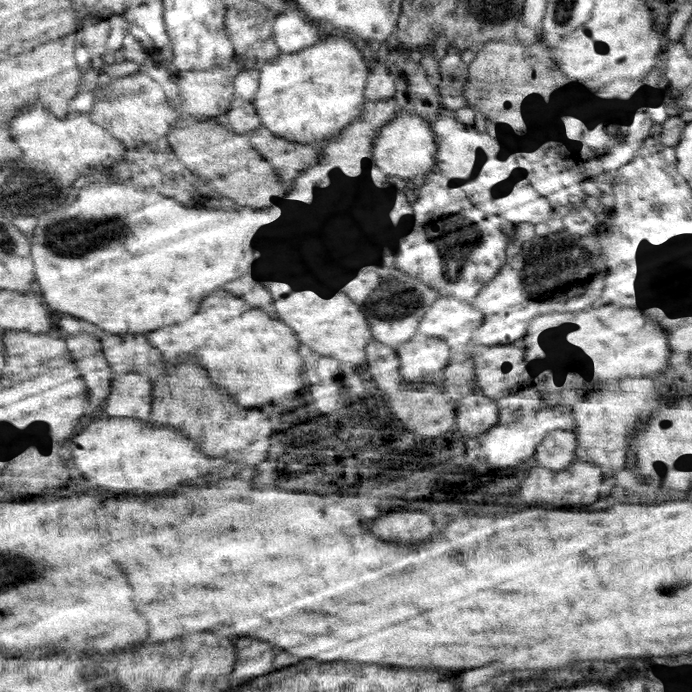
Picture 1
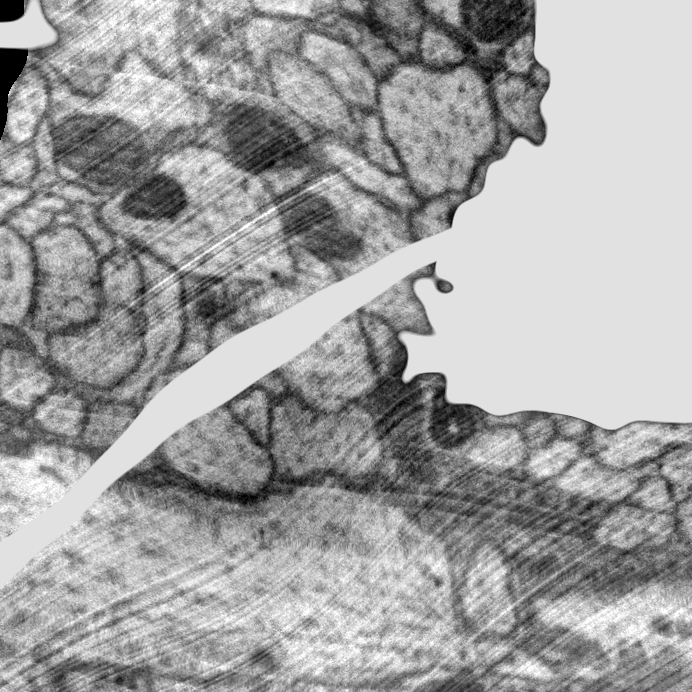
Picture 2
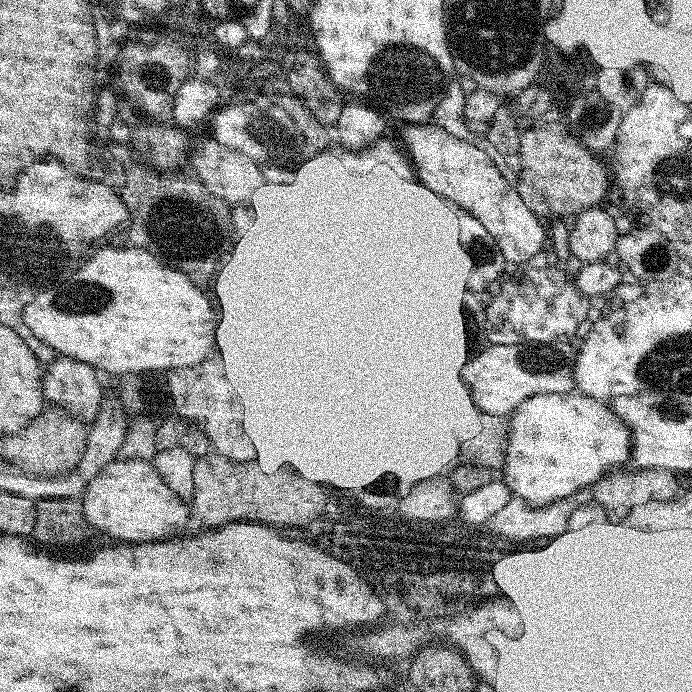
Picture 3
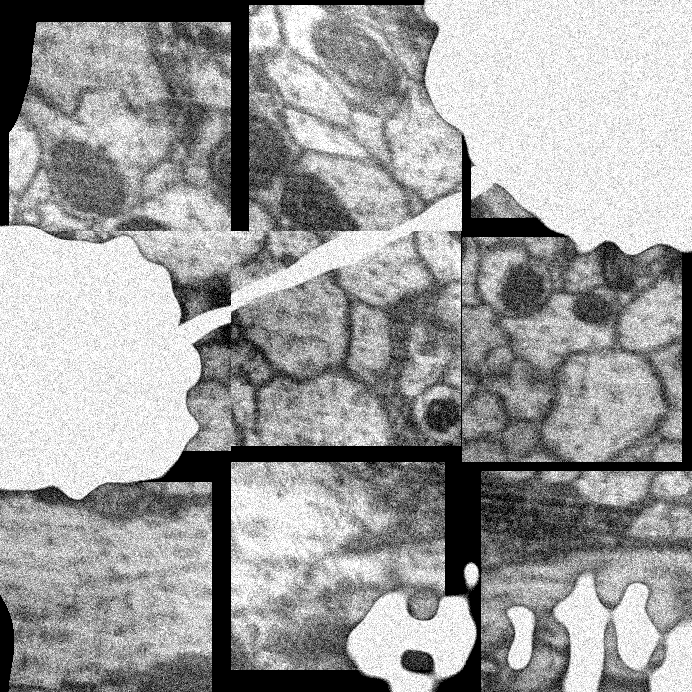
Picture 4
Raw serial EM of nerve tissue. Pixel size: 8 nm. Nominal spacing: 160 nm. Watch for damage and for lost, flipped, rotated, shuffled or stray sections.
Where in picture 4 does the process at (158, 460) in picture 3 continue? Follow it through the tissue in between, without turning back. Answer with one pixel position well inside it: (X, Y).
(240, 394)

